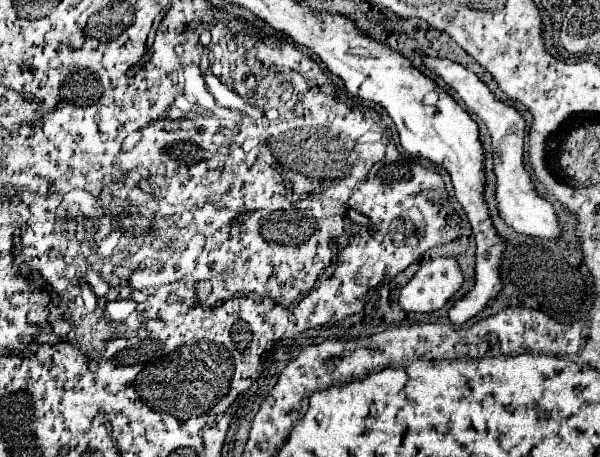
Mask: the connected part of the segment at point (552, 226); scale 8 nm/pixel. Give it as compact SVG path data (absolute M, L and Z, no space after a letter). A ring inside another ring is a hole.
M428 55L422 57L422 63L426 69L436 73L440 79L444 79L444 83L452 91L456 91L456 95L462 99L462 103L486 123L490 137L492 137L492 151L496 155L494 157L494 161L496 161L494 177L496 177L496 203L498 203L500 217L518 233L532 235L532 237L546 239L546 241L556 239L562 229L558 225L554 207L534 191L530 175L524 169L524 127L526 127L526 123L520 117L520 113L514 107L498 101L490 93L490 89L472 71L468 71L460 63L454 63L450 59L440 59L440 57L428 57Z

